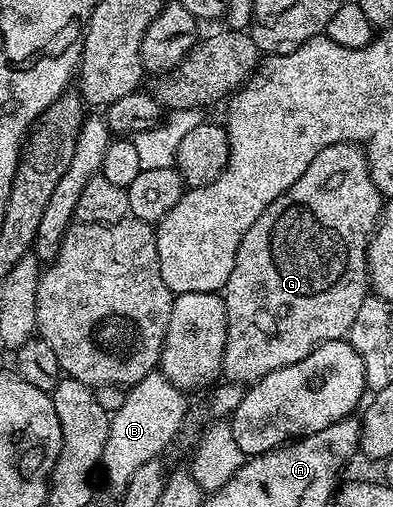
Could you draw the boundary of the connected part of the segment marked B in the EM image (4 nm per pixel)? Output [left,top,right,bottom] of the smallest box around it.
[101,372,187,488]

